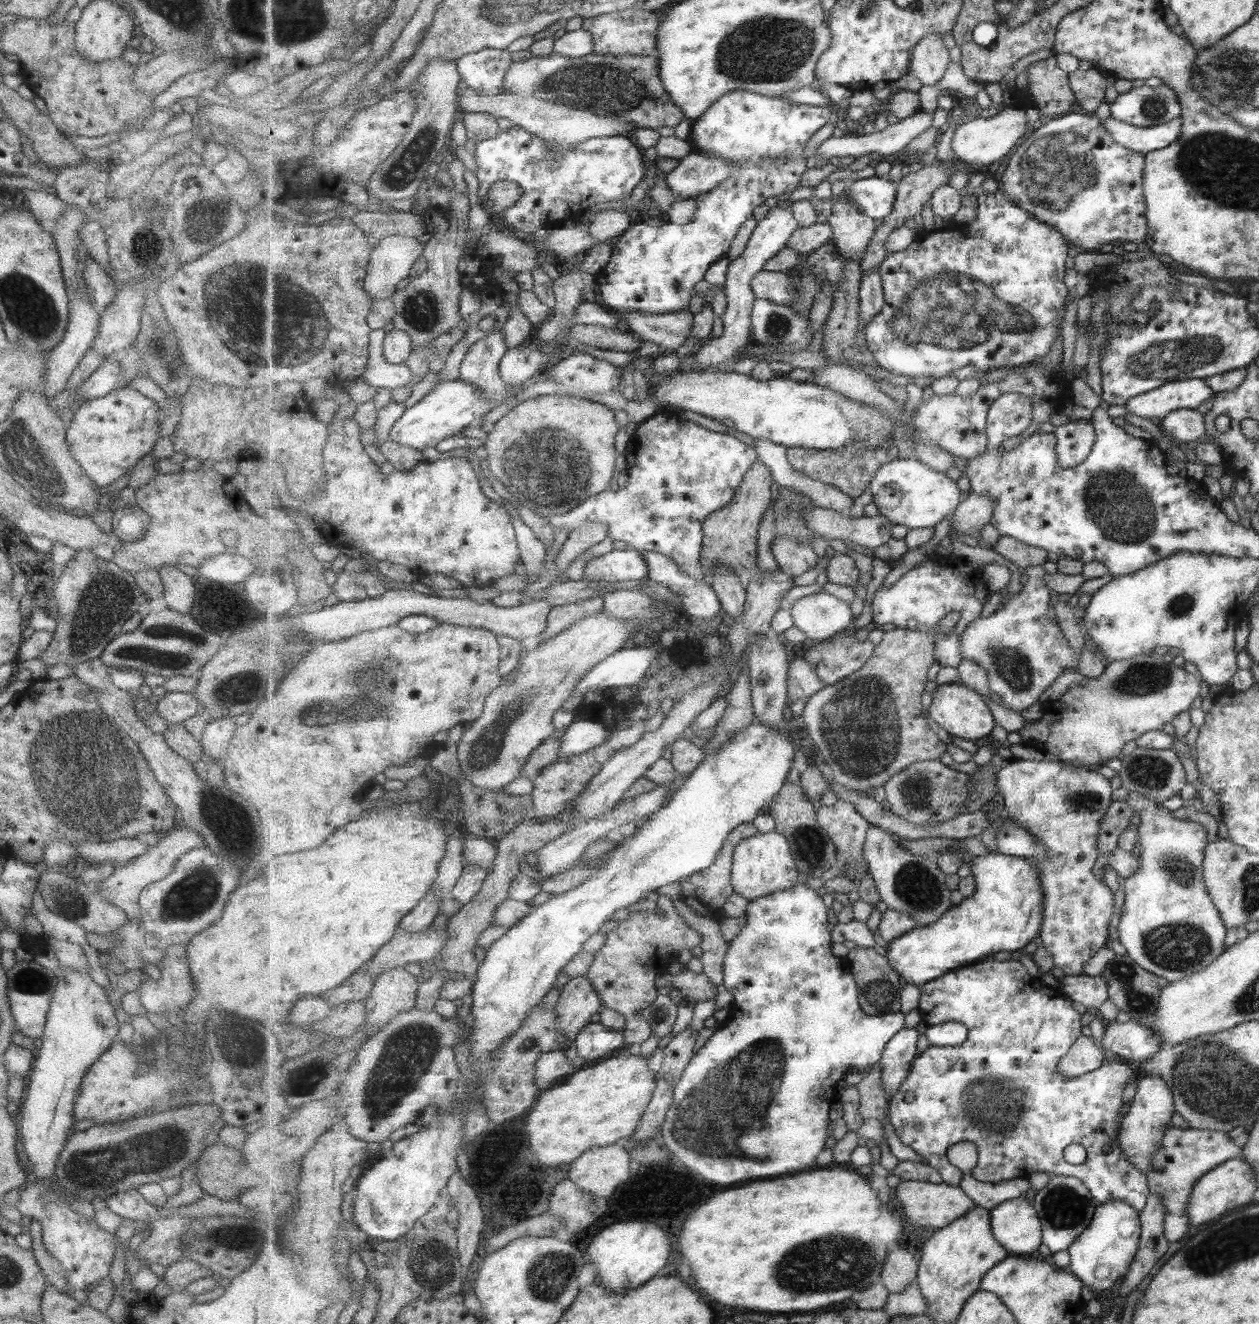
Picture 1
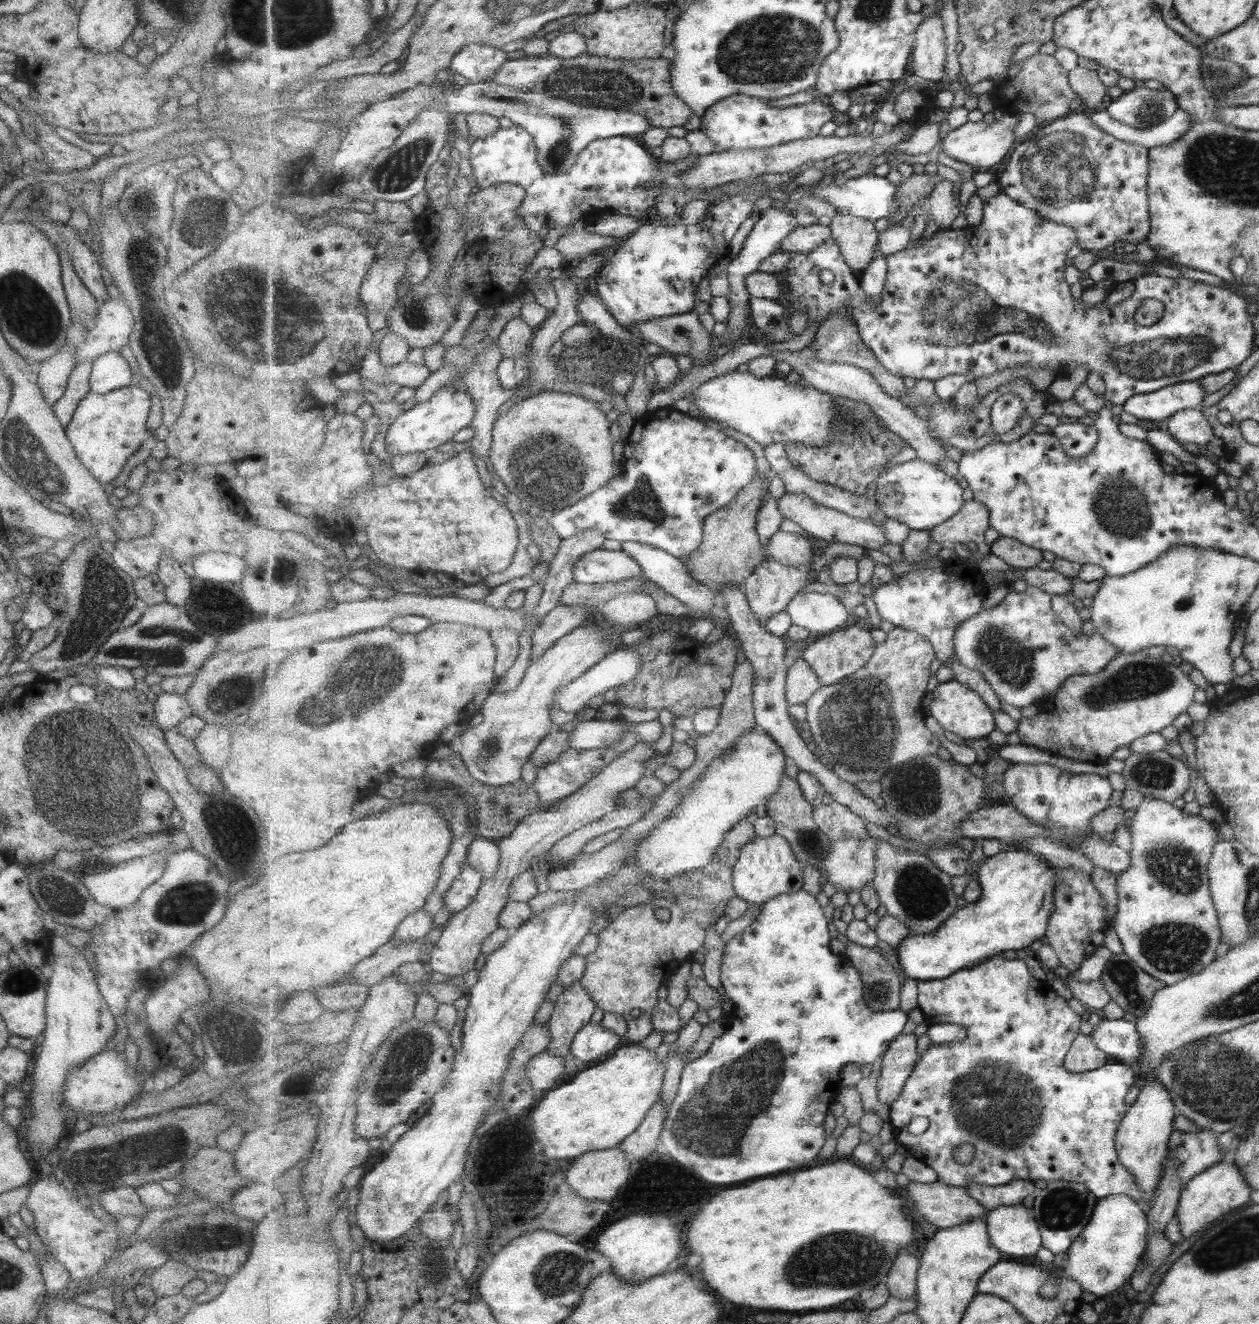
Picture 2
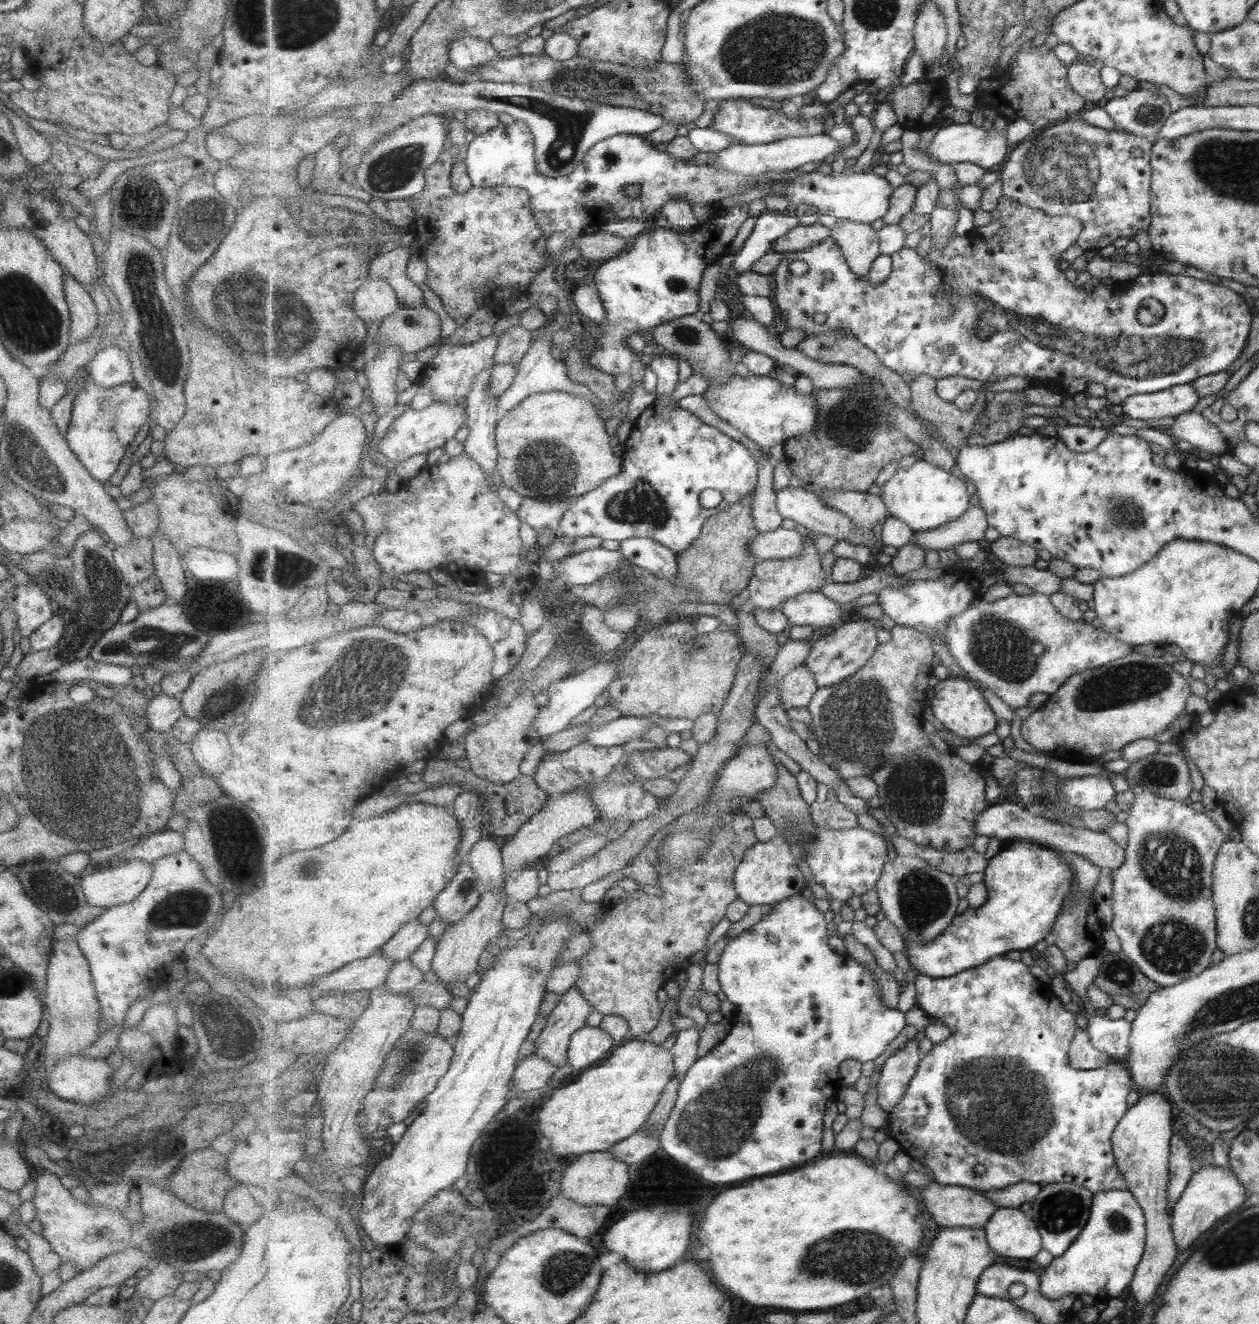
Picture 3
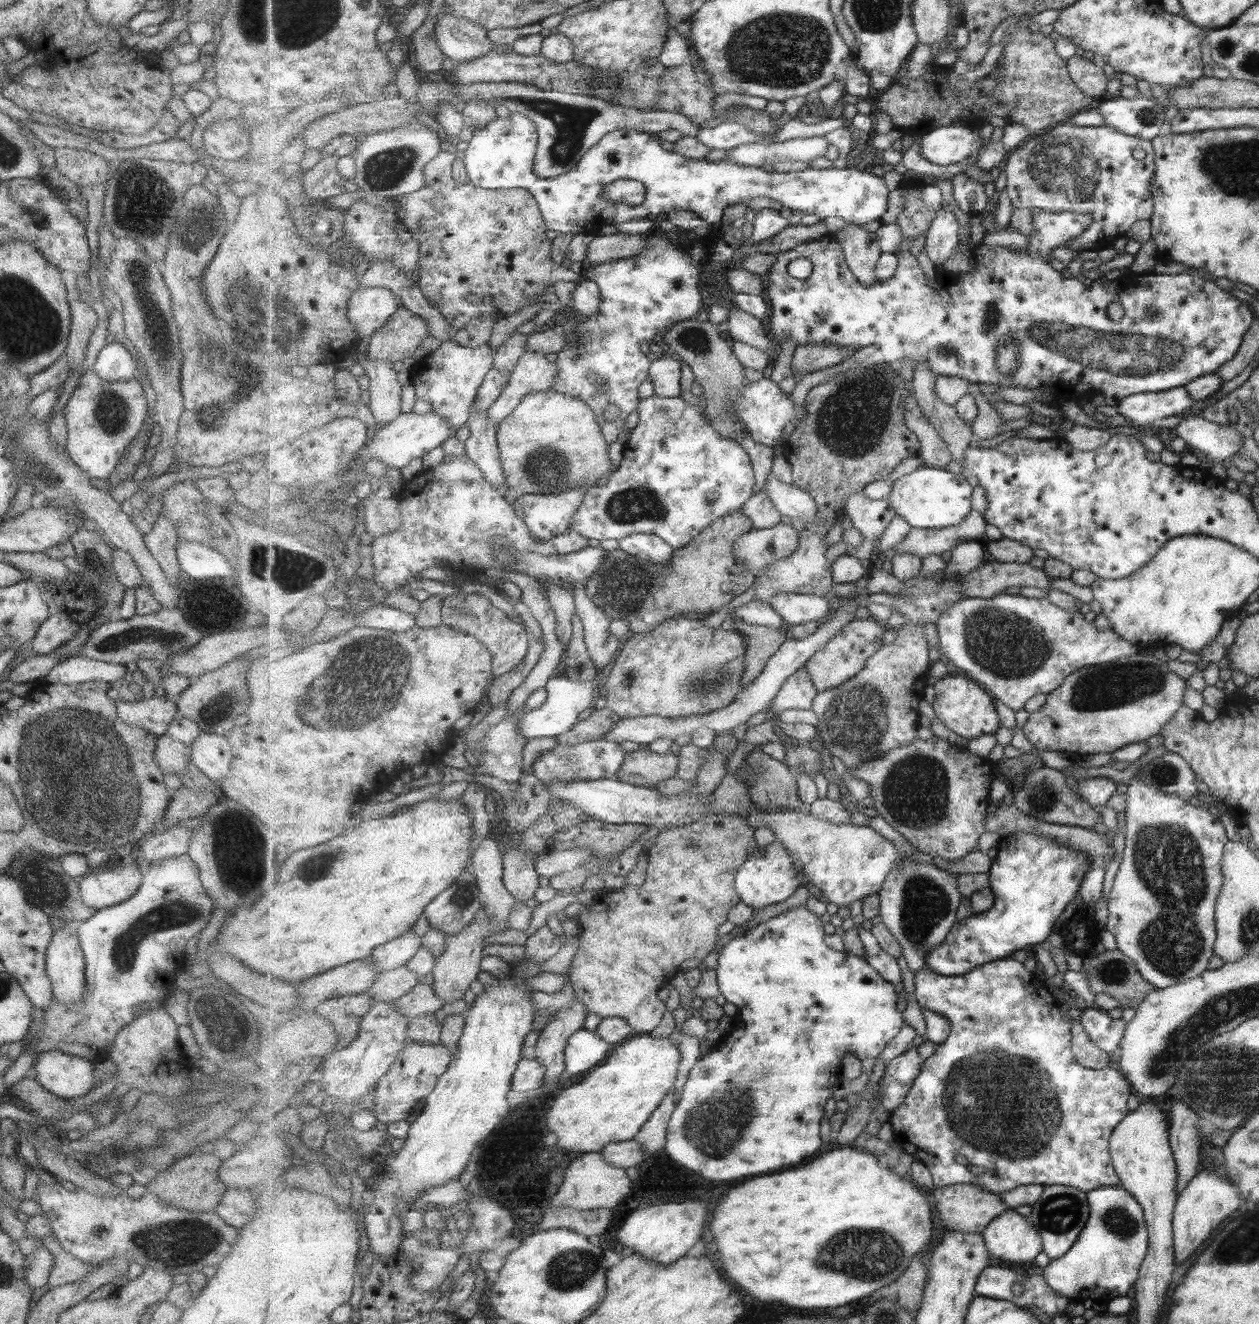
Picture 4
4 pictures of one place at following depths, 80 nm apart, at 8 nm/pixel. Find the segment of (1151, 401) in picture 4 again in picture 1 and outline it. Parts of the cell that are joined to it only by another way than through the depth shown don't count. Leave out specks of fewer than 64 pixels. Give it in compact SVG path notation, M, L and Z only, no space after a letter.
M1189 378L1166 382L1125 401L1126 412L1139 418L1161 419L1174 410L1189 409L1195 411L1204 400L1214 392L1204 379Z

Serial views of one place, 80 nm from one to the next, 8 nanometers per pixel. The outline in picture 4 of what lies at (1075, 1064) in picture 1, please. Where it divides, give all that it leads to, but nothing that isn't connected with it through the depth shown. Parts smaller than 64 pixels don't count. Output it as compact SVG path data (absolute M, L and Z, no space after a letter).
M1071 1019L1071 1024L1071 1048L1075 1062L1095 1070L1109 1066L1110 1054L1095 1046L1079 1022Z

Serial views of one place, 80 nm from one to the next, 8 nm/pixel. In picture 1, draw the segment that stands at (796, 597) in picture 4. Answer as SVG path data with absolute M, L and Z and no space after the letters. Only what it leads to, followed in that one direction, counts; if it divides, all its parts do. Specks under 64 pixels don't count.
M823 591L803 597L801 600L797 599L791 613L796 628L803 630L809 639L820 640L821 642L827 640L827 638L833 638L833 636L844 632L846 629L851 630L854 621L849 604L839 600L833 594L827 594Z

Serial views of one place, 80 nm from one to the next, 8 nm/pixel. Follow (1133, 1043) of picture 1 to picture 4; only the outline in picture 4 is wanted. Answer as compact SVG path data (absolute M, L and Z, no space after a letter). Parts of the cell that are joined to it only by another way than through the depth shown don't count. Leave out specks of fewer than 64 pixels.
M1085 1007L1080 1016L1080 1026L1084 1028L1096 1047L1110 1055L1119 1052L1125 1022L1120 1019L1112 1020L1106 1011L1095 1007Z

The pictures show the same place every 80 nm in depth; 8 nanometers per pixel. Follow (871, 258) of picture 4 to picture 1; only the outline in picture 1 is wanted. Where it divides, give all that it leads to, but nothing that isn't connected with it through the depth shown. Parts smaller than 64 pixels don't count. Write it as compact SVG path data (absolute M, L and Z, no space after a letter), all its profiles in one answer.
M846 191L833 199L828 223L833 227L833 242L845 258L863 260L867 249L876 236L877 222L861 213L861 208L847 199Z

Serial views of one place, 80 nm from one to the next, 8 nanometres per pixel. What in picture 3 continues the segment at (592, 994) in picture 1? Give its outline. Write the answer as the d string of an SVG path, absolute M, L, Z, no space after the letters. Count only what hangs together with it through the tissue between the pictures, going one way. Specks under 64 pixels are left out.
M574 986L560 997L559 1003L550 1013L547 1027L537 1041L535 1054L559 1069L565 1068L569 1060L571 1037L588 1026L587 1019L593 1011L586 997Z

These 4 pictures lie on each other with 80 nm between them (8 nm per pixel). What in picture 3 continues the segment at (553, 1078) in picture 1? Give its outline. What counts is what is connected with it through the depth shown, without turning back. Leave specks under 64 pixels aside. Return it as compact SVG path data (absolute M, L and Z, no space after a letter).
M534 1054L529 1059L521 1059L514 1074L514 1083L517 1089L522 1092L529 1092L539 1089L547 1089L547 1085L553 1078L558 1068L551 1065L545 1058Z

